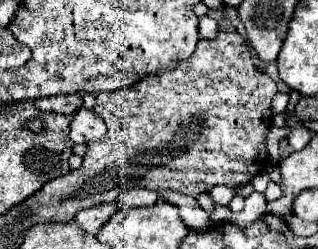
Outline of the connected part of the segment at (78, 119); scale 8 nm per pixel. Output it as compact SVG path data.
M79 109L73 117L71 117L71 141L73 143L93 143L93 141L101 141L107 133L107 127L103 123L103 119L99 119L99 115L95 115L89 109Z

